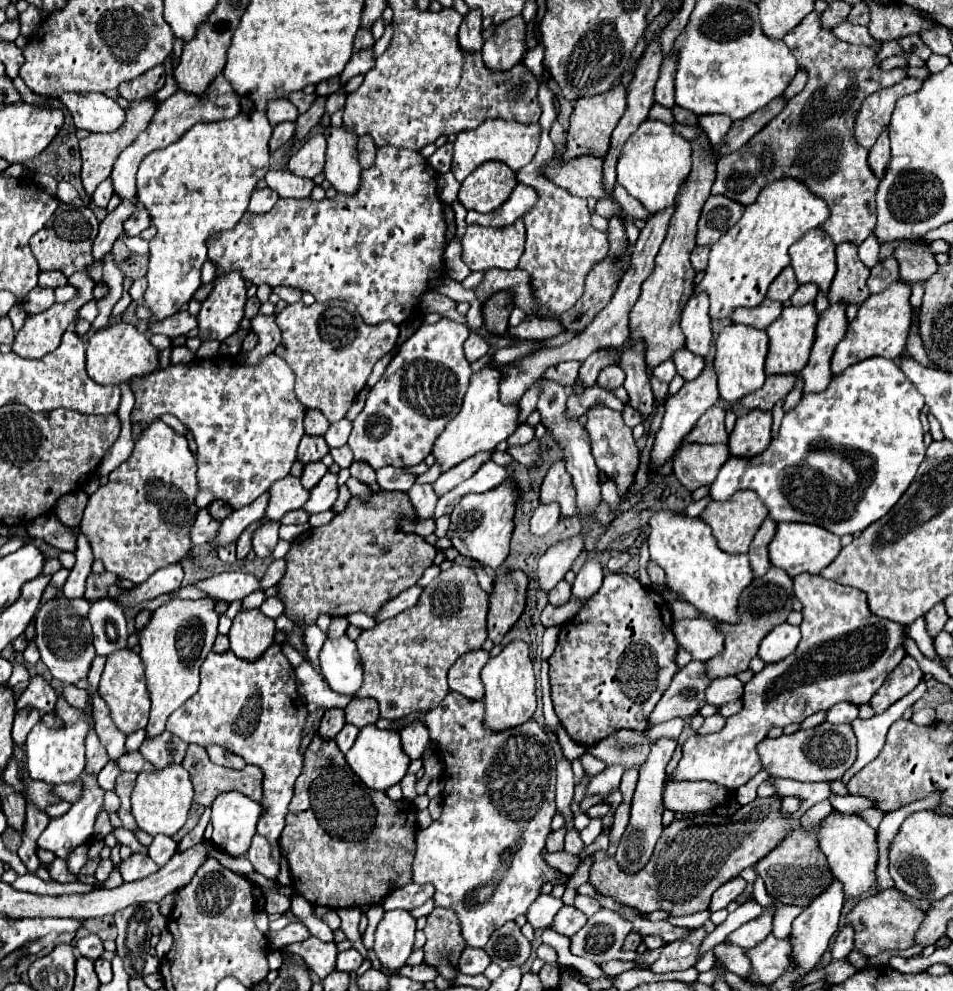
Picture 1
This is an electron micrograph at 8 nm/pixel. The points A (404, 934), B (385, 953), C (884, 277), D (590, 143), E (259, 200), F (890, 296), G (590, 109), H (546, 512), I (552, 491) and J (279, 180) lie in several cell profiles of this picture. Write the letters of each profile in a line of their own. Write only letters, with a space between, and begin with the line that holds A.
A B
C
D G
E
F
H
I
J

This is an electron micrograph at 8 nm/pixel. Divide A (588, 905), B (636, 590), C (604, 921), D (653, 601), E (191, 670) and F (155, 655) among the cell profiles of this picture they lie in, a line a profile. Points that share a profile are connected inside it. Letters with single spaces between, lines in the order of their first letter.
A
B D
C
E F

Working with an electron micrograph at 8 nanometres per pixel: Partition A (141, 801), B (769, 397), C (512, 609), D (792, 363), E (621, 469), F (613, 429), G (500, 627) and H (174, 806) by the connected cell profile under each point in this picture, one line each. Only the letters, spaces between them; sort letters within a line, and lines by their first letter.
A H
B
C G
D
E F

